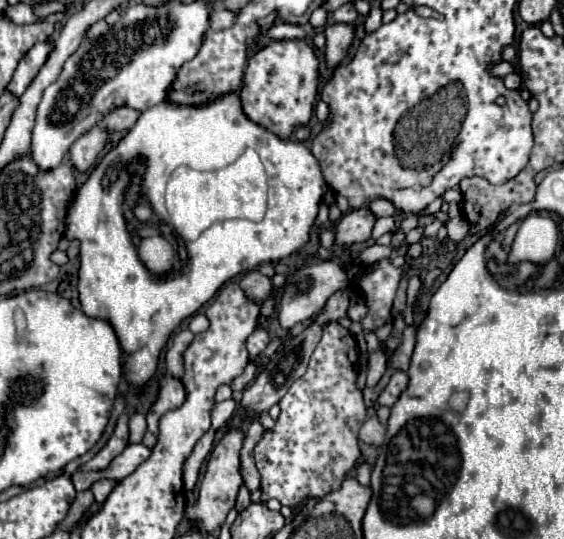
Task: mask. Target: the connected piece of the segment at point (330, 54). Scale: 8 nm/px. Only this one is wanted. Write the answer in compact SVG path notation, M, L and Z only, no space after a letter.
M332 23L326 25L326 63L336 67L348 53L354 39L354 25L350 23Z

